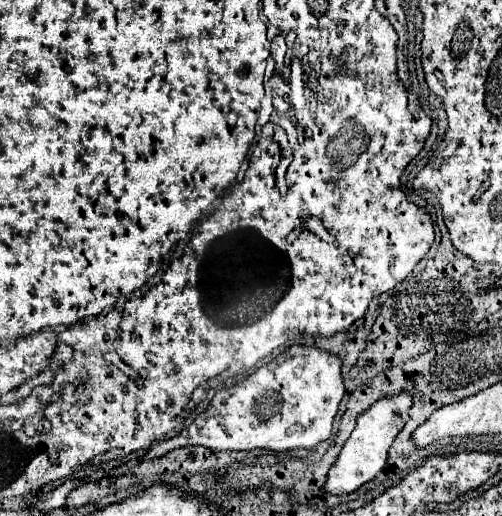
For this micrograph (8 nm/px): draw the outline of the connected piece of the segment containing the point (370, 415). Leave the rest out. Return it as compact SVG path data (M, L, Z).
M400 391L394 397L380 399L370 409L366 409L358 417L352 435L344 443L344 449L342 449L338 461L332 465L324 491L332 493L332 495L348 495L348 493L356 491L360 485L364 485L366 481L374 479L384 469L386 459L388 459L388 449L394 443L396 435L402 431L404 423L408 421L410 407L412 407L412 395L406 391Z

